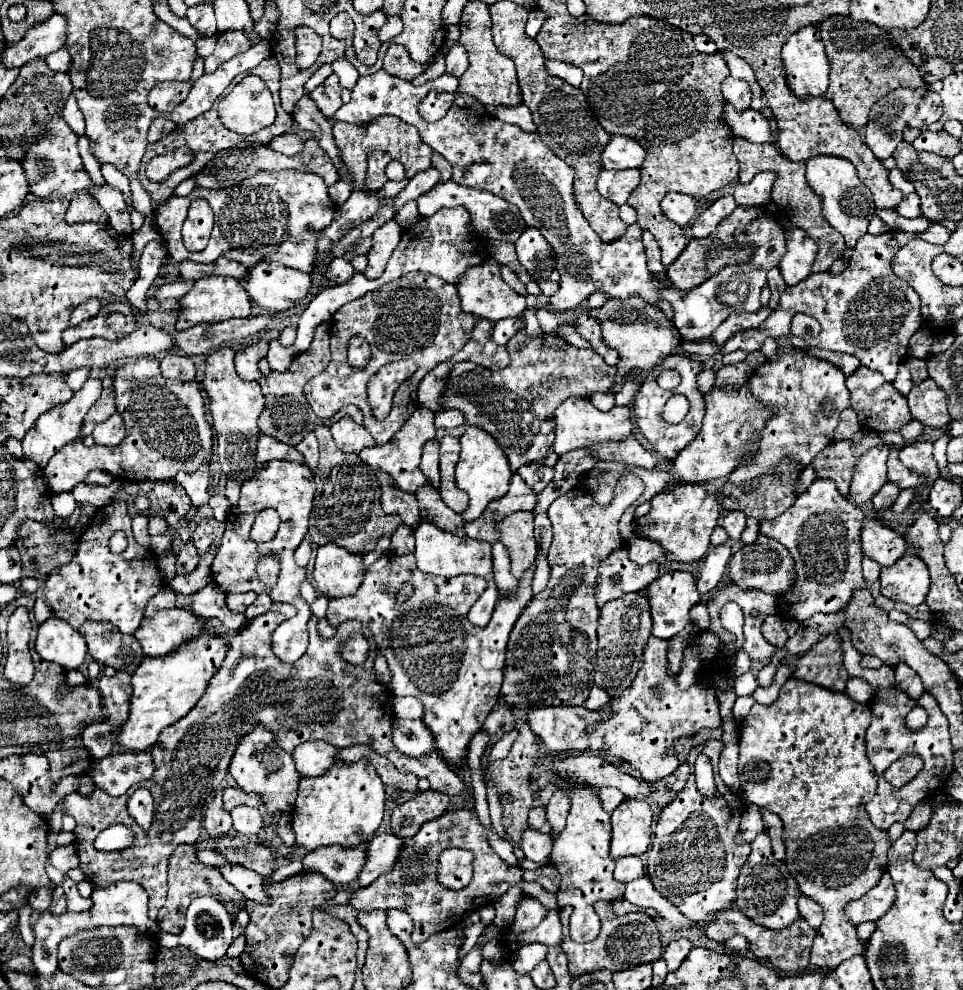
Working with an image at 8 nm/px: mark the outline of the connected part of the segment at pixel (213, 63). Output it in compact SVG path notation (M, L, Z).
M224 32L216 40L216 50L204 62L204 74L214 72L224 60L234 58L240 52L246 52L252 46L250 38L244 32Z

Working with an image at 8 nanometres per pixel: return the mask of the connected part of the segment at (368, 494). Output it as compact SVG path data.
M318 426L314 434L320 442L320 460L314 472L314 480L318 486L310 516L310 542L316 546L334 542L348 552L362 556L368 550L374 550L376 542L382 536L396 532L400 520L382 512L380 488L376 488L376 476L372 476L372 468L364 464L356 454L348 454L336 448L328 426Z

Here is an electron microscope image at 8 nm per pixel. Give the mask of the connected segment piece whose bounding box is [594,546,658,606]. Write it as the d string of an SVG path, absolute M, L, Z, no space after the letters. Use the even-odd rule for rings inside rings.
M622 546L600 562L594 594L596 602L598 606L604 606L606 602L620 598L620 594L640 592L648 588L656 578L658 578L658 562L638 566L628 558L626 546Z

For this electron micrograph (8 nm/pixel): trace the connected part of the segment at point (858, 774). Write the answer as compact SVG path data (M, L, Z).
M788 678L772 704L754 704L750 714L740 722L738 778L744 796L748 802L780 816L786 842L784 862L796 878L800 892L824 906L824 922L816 932L810 956L810 962L822 970L832 970L842 960L864 954L864 944L856 938L856 926L844 918L842 910L846 902L862 898L872 884L878 884L886 870L886 852L890 848L888 832L872 826L866 812L866 804L874 798L878 782L864 744L870 720L872 710L868 704L858 704L844 692Z

